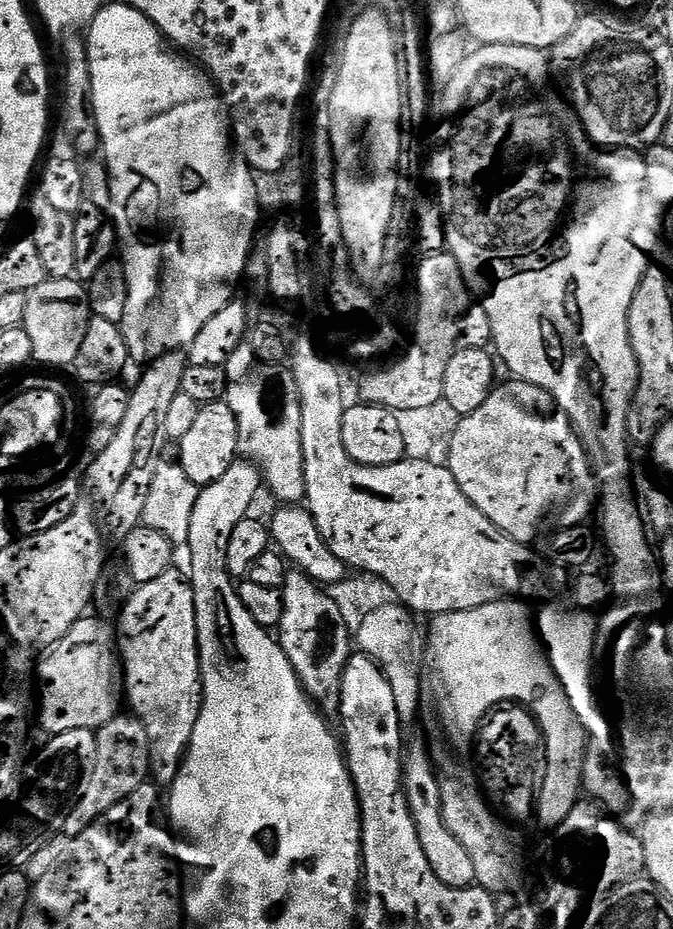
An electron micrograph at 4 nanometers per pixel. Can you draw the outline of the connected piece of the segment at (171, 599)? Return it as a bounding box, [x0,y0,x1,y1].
[118,570,204,786]

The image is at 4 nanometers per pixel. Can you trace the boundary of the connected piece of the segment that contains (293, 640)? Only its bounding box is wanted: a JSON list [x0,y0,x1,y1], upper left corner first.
[278,574,354,691]

